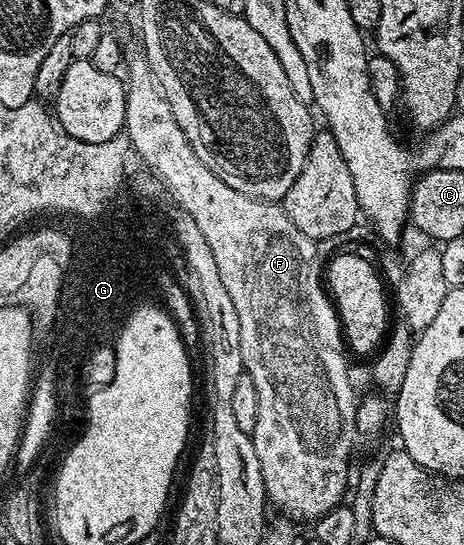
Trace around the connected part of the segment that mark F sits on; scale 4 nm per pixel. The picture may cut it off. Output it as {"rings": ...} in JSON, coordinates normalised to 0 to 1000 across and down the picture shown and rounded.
{"rings":[[[293,95],[291,101],[276,105],[269,114],[269,156],[274,161],[274,189],[269,191],[269,244],[274,248],[274,259],[278,262],[280,273],[291,275],[300,281],[300,290],[304,295],[317,303],[315,310],[323,317],[332,319],[336,328],[347,336],[349,347],[353,350],[362,349],[369,358],[364,358],[366,369],[375,372],[379,380],[390,382],[392,391],[412,393],[416,404],[425,404],[425,418],[433,418],[433,426],[442,433],[442,440],[450,444],[450,457],[459,462],[459,477],[468,477],[468,499],[476,499],[476,514],[485,519],[485,536],[494,536],[494,543],[502,550],[502,565],[511,565],[511,594],[519,594],[519,661],[524,662],[524,677],[528,684],[539,690],[545,697],[545,712],[554,712],[554,778],[545,785],[541,794],[541,806],[545,807],[545,822],[554,822],[554,844],[563,844],[563,873],[567,875],[567,886],[571,888],[571,903],[575,905],[578,923],[586,930],[593,928],[610,943],[621,943],[627,950],[638,950],[644,958],[662,958],[662,961],[677,961],[692,947],[700,947],[700,939],[716,936],[720,928],[733,927],[741,919],[739,905],[750,905],[752,894],[748,895],[748,861],[756,855],[756,831],[765,826],[765,804],[769,806],[769,783],[765,780],[765,756],[769,750],[769,728],[765,730],[765,708],[756,703],[756,686],[748,681],[748,657],[739,651],[739,642],[744,644],[744,622],[739,617],[737,604],[731,594],[731,578],[722,574],[722,558],[713,552],[703,530],[700,530],[700,510],[692,501],[692,472],[685,466],[685,455],[681,451],[681,442],[668,439],[666,433],[653,431],[647,424],[640,422],[638,413],[631,411],[629,404],[623,404],[623,396],[610,387],[608,376],[588,372],[588,371],[567,371],[558,363],[539,363],[528,360],[528,352],[511,352],[511,345],[494,345],[494,338],[485,338],[485,330],[476,330],[468,321],[455,314],[450,308],[442,308],[442,301],[433,301],[433,294],[425,286],[425,279],[416,279],[416,272],[407,264],[407,257],[399,257],[399,242],[390,242],[390,228],[381,228],[381,218],[373,213],[373,198],[364,198],[364,183],[356,183],[351,174],[351,165],[343,160],[343,149],[338,139],[330,139],[330,125],[317,116],[315,105],[306,97]]]}

